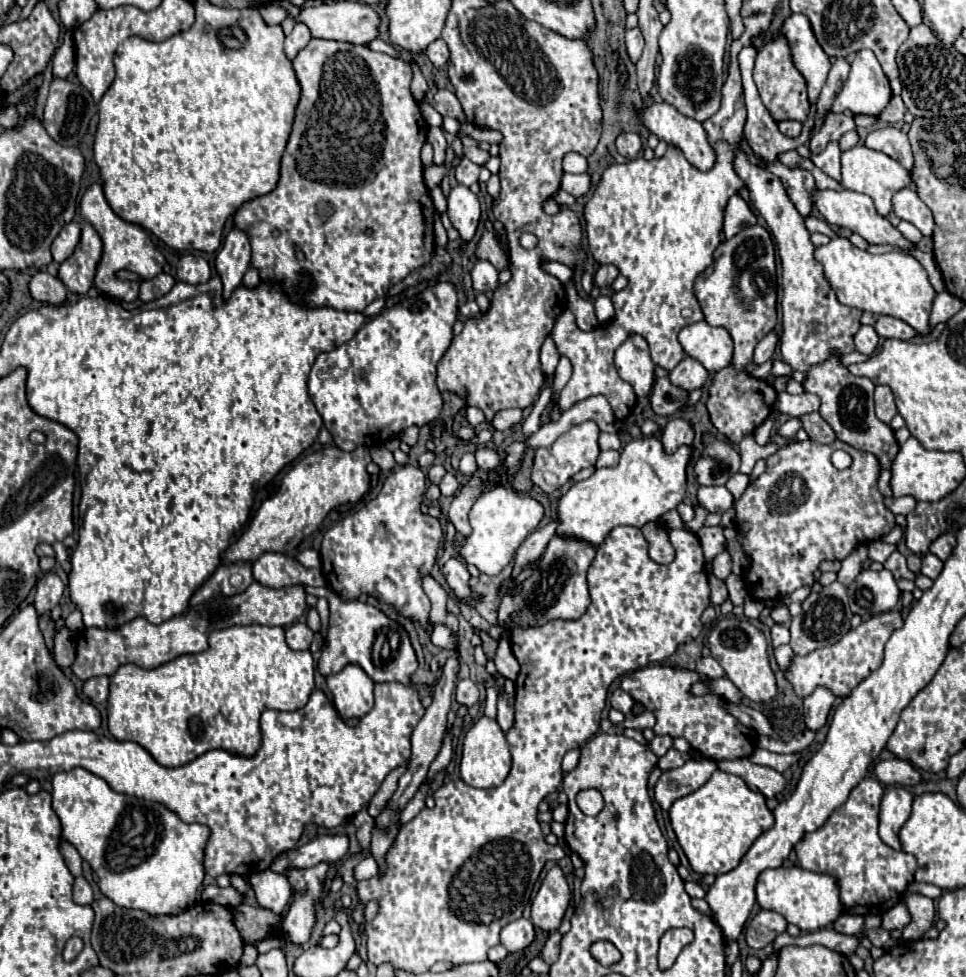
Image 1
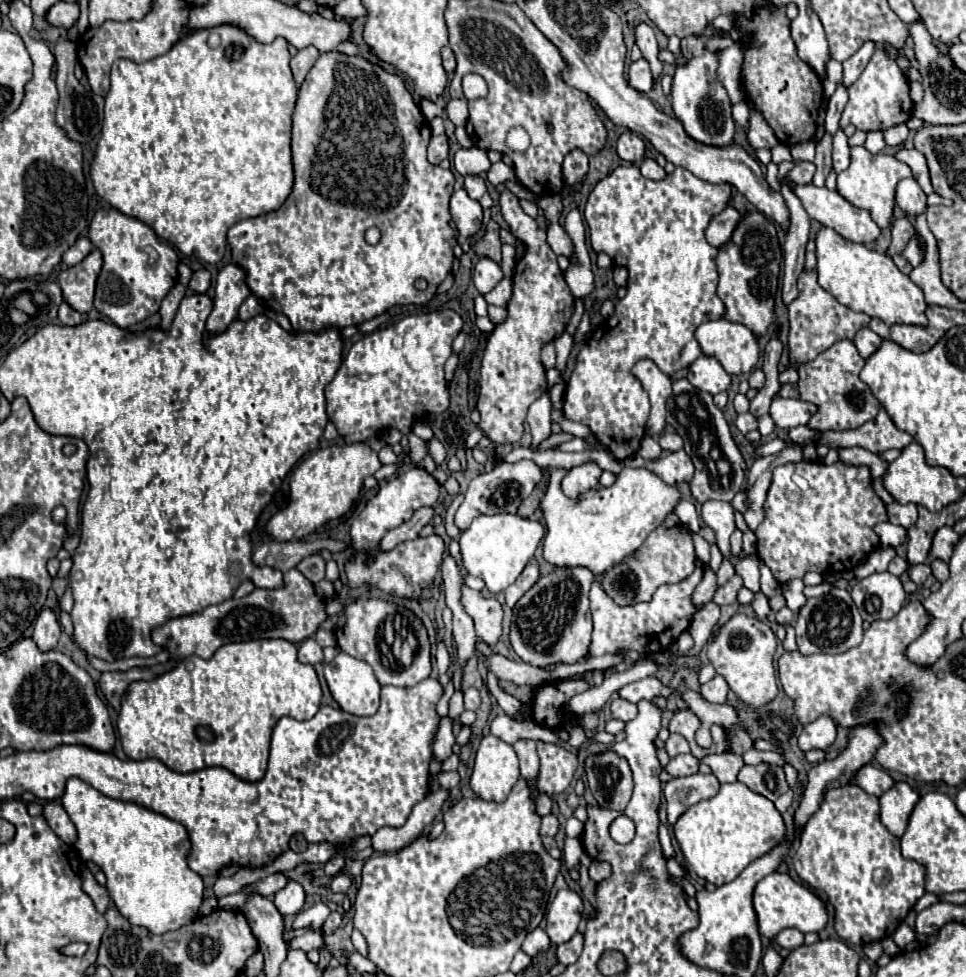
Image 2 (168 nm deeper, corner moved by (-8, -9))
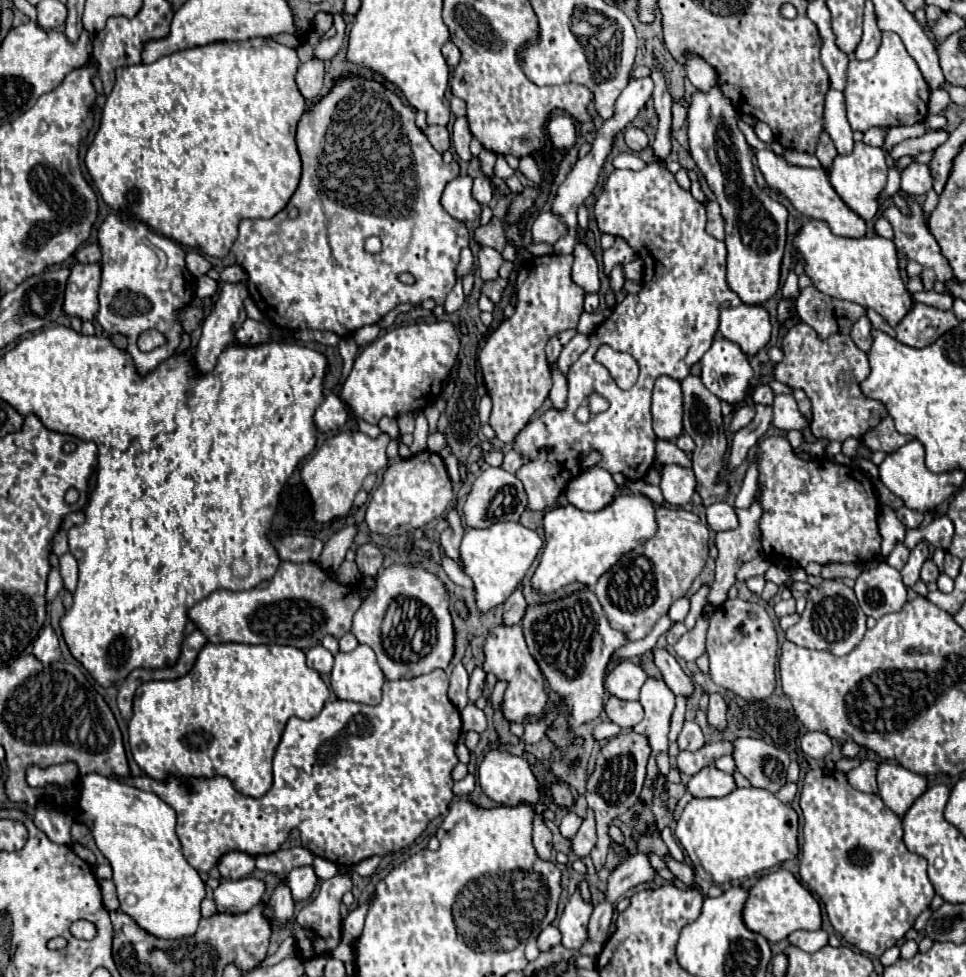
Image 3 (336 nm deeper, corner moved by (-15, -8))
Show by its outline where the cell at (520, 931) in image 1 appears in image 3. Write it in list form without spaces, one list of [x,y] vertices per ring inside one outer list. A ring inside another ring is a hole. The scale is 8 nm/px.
[[[548,925],[548,927],[540,933],[540,937],[538,937],[538,949],[540,949],[540,951],[550,951],[550,949],[556,947],[560,941],[562,941],[562,935],[560,935],[558,927]]]

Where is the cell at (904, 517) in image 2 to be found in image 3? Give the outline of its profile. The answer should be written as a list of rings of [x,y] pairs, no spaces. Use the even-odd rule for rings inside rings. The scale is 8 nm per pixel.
[[[908,507],[896,509],[896,515],[898,515],[898,519],[902,521],[902,525],[904,525],[906,529],[916,529],[916,527],[920,527],[922,521],[924,521],[924,515],[922,515],[922,513],[916,513],[916,511],[908,509]]]

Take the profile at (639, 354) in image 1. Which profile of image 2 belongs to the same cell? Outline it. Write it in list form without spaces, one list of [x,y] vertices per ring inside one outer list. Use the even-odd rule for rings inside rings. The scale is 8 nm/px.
[[[649,358],[639,360],[631,372],[643,384],[643,390],[649,394],[651,400],[651,416],[647,422],[647,430],[651,436],[661,434],[665,428],[665,400],[671,394],[671,378],[663,374]]]

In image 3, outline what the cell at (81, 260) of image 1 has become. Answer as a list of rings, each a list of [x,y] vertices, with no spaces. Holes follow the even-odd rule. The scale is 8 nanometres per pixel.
[[[76,263],[68,277],[64,293],[64,313],[82,321],[94,321],[98,311],[98,287],[100,287],[100,265]]]

